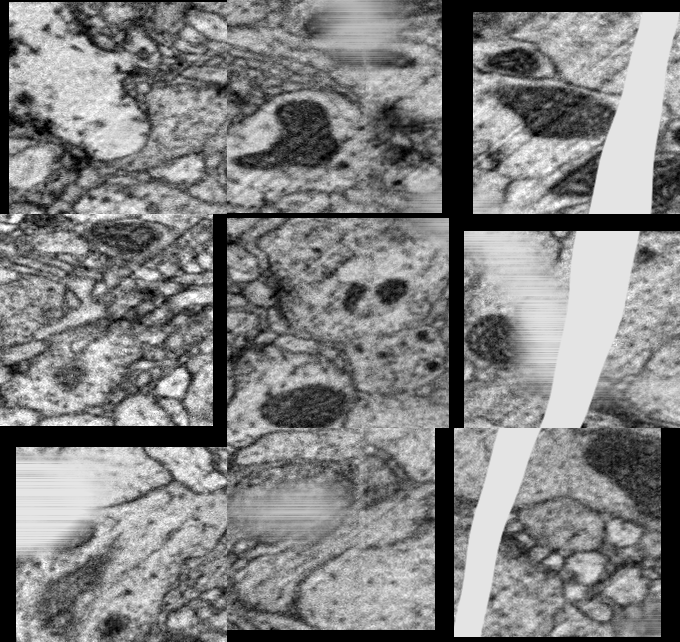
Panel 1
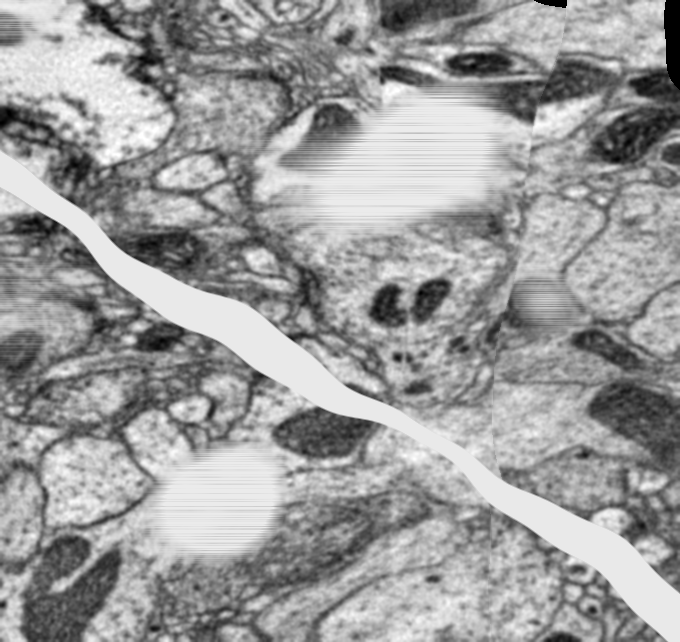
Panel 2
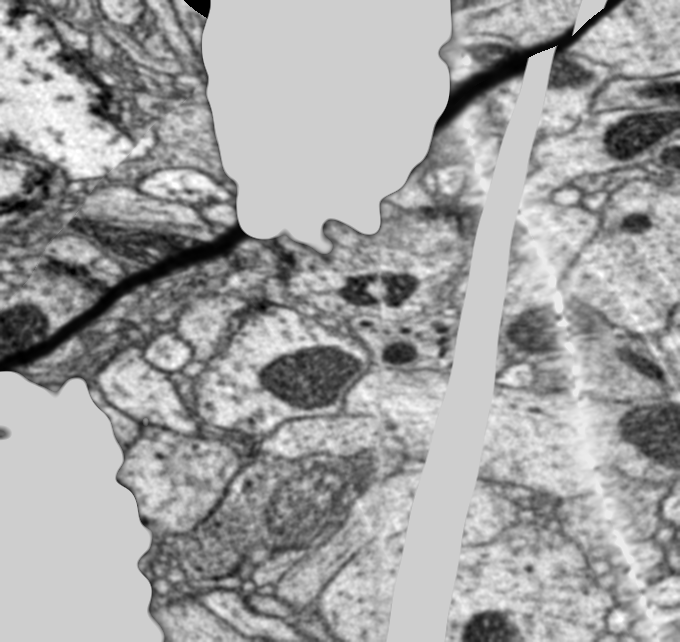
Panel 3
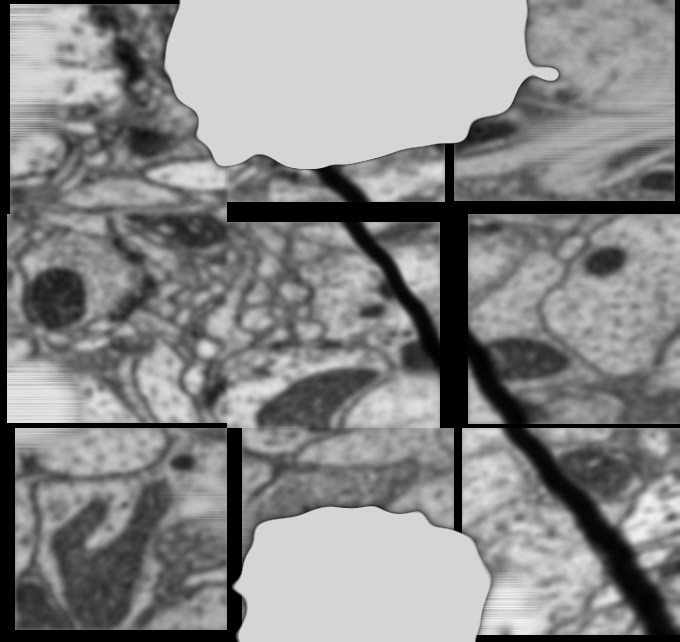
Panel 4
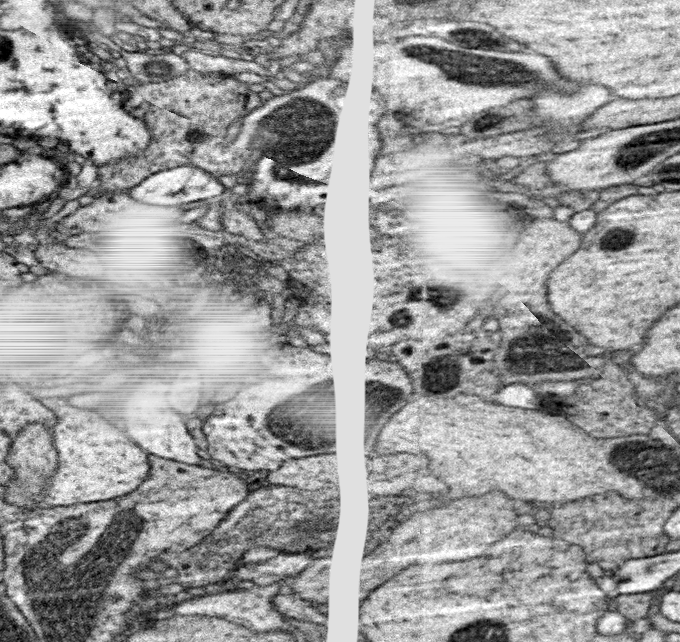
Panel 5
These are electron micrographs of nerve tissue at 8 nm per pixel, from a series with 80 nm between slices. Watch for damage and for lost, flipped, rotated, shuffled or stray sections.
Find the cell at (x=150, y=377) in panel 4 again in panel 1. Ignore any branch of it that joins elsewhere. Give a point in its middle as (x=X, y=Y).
(x=138, y=418)

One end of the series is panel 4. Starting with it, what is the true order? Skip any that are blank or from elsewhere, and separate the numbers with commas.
4, 5, 3, 2, 1

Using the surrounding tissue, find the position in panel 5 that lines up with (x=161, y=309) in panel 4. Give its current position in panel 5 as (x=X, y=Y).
(x=143, y=337)

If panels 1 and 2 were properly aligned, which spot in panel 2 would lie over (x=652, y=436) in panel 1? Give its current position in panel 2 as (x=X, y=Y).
(x=662, y=389)

